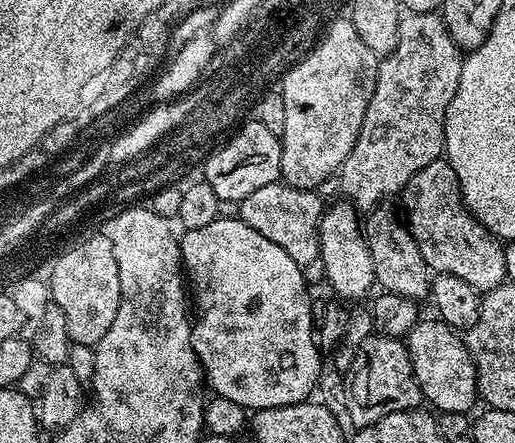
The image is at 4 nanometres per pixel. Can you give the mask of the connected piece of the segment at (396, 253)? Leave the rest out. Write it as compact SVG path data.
M388 203L377 206L369 214L370 219L368 221L367 218L364 229L374 261L376 282L387 293L415 301L422 301L422 298L425 300L431 292L432 277L428 264L422 258L422 251L418 250L407 224L400 218L399 212L390 206Z

